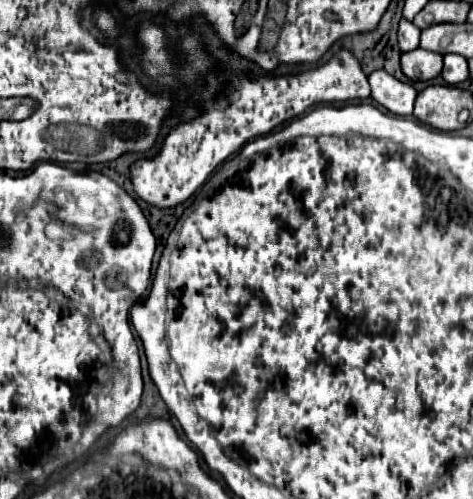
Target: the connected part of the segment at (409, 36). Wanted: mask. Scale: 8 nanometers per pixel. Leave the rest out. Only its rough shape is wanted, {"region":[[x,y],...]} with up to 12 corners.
{"region":[[402,18],[398,46],[402,52],[420,44],[420,30]]}

